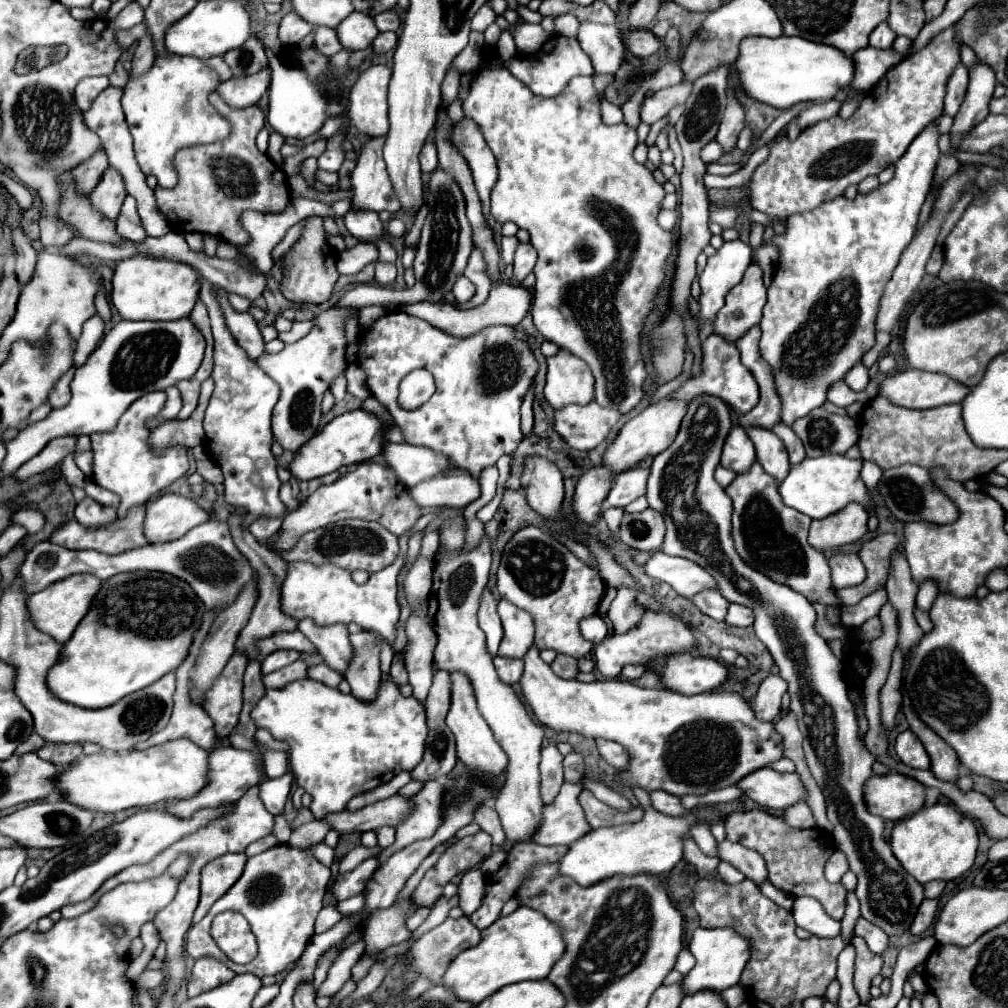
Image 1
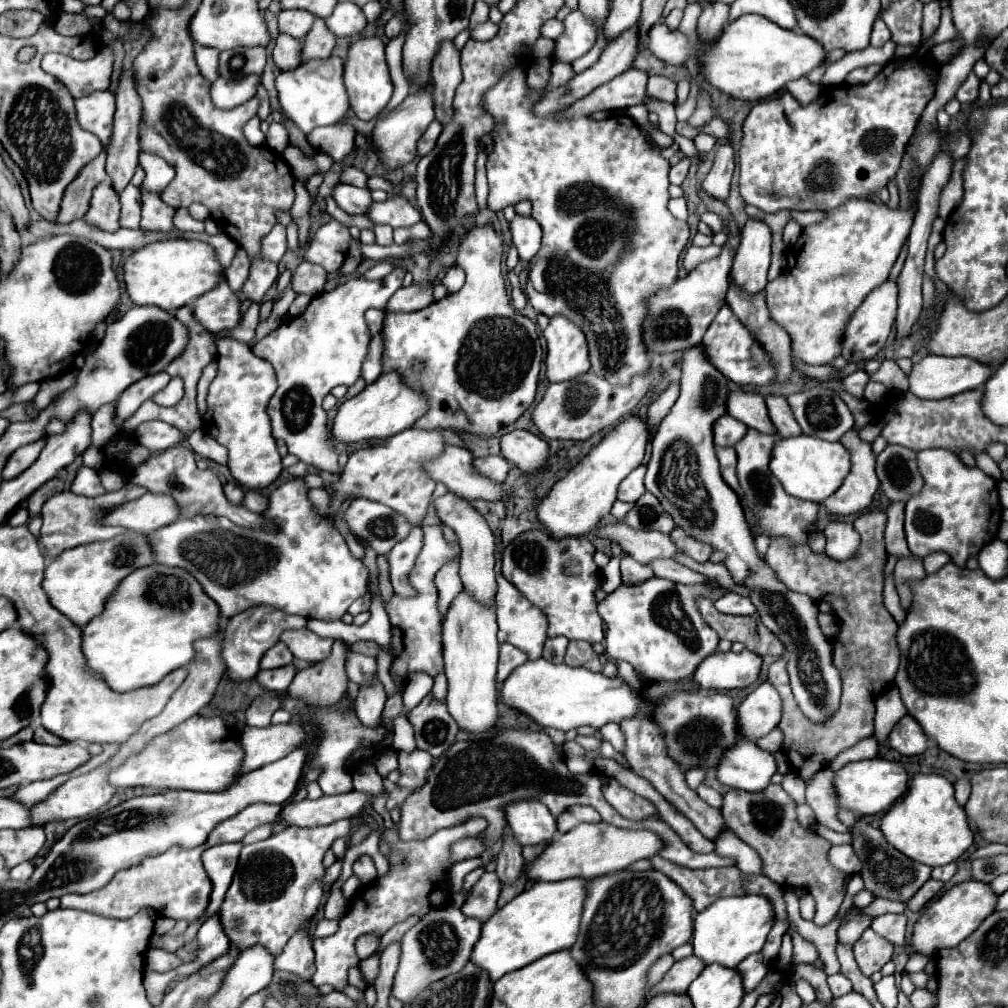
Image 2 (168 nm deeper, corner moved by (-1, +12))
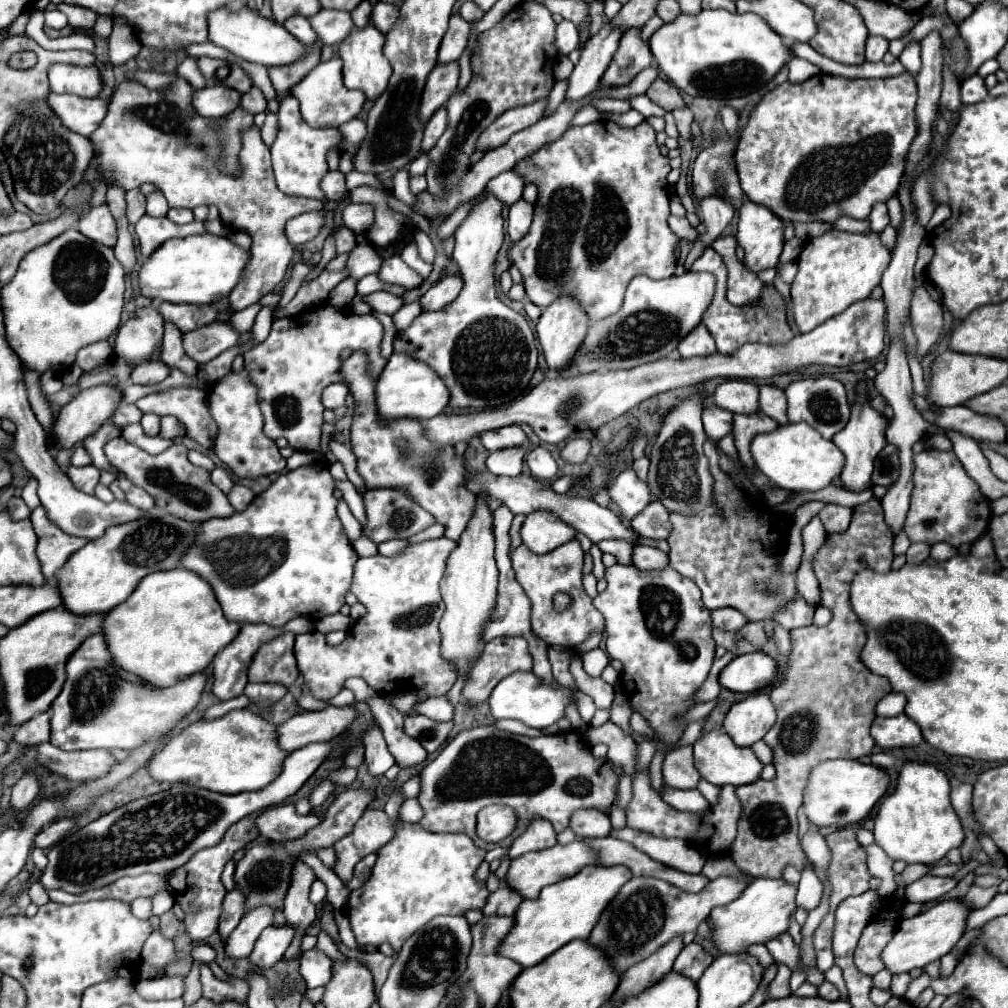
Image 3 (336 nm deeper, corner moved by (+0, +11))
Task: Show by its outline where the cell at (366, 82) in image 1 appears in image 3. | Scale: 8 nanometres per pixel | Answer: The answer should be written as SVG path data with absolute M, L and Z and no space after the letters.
M367 25L363 29L353 29L347 35L347 39L339 45L339 57L343 59L343 77L347 89L359 89L371 101L375 101L375 97L379 97L385 91L393 69L387 57L383 55L383 47L385 47L385 37L373 25Z

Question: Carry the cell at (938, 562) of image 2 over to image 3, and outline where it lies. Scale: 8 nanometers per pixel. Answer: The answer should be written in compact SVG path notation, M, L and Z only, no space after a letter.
M935 543L931 547L931 557L937 559L937 561L947 561L953 555L957 555L957 549L951 547L951 545L947 545L947 543Z

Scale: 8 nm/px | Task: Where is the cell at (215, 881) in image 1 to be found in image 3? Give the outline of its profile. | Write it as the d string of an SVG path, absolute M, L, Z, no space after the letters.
M233 860L227 862L223 869L223 873L221 874L221 881L227 891L231 891L234 889L235 882L234 882L234 873L236 869L236 863Z

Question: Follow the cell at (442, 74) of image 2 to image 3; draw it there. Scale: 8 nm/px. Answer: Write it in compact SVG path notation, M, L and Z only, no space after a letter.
M459 13L451 15L449 29L439 47L439 63L457 61L463 49L467 47L467 39L469 39L469 23Z

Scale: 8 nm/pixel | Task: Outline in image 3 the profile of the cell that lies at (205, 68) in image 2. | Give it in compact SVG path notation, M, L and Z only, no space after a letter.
M187 57L187 59L177 67L177 73L179 73L179 77L183 77L187 83L191 83L195 89L203 89L203 87L205 87L203 75L199 73L193 57Z

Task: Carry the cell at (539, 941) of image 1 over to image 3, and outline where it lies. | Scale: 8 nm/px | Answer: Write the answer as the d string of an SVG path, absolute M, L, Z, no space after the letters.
M591 865L583 871L567 877L559 883L547 885L537 899L525 899L515 911L515 927L509 931L499 947L499 953L511 957L523 967L533 967L545 957L561 949L573 939L587 939L597 925L601 913L607 909L611 899L619 893L621 885L633 877L625 865L603 867Z

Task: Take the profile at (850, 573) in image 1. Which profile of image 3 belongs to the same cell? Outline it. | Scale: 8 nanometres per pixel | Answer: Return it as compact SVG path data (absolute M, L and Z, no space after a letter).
M829 503L819 511L819 519L823 521L827 533L845 531L851 523L851 515L853 515L853 509L843 507L843 505L835 505L835 503Z

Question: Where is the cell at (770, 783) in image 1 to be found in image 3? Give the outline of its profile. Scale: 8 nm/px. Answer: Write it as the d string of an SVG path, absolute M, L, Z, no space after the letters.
M705 731L701 733L701 737L693 743L693 763L695 763L695 769L699 771L699 775L703 779L707 779L709 783L713 785L747 785L747 783L753 783L759 779L761 775L761 769L763 769L763 763L755 757L755 753L749 749L749 747L737 747L731 737L723 731Z

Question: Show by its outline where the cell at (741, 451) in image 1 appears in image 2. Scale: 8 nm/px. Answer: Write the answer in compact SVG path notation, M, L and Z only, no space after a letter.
M724 414L720 420L714 424L714 444L716 446L736 446L744 434L748 432L748 426L730 414Z

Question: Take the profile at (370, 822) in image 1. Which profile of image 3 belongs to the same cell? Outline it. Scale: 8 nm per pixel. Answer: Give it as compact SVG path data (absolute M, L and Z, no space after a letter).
M283 803L283 805L265 809L255 819L255 827L257 827L259 835L263 835L271 841L287 841L287 839L299 839L319 821L321 819L315 817L313 813L297 815L293 803Z

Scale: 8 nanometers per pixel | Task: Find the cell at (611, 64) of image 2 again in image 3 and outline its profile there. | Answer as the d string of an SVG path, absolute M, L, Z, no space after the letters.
M535 101L535 105L509 109L479 135L475 151L485 153L491 149L497 149L499 145L505 145L513 133L523 131L523 129L531 127L535 121L539 121L543 117L545 105L547 105L547 101Z

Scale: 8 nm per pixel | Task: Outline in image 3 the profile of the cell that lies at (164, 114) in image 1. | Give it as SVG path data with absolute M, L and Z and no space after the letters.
M155 191L155 193L151 193L147 197L147 215L151 215L151 217L165 217L167 211L169 211L169 207L167 207L167 201L165 201L163 193Z

